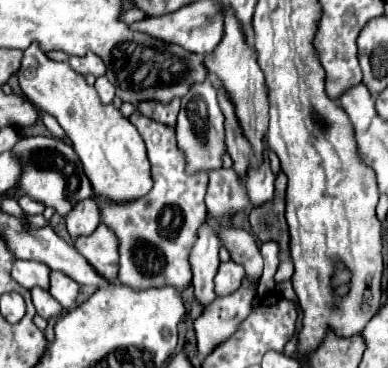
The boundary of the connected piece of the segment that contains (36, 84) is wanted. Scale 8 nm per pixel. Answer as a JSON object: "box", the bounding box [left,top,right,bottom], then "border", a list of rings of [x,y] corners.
{"box":[17,45,153,205],"border":[[[37,45],[25,49],[17,75],[25,97],[41,111],[53,115],[63,127],[81,159],[95,195],[119,205],[141,199],[149,193],[153,179],[141,135],[115,105],[103,105],[99,101],[97,91],[85,83],[83,75],[75,73],[67,63],[55,63],[47,59]]]}

